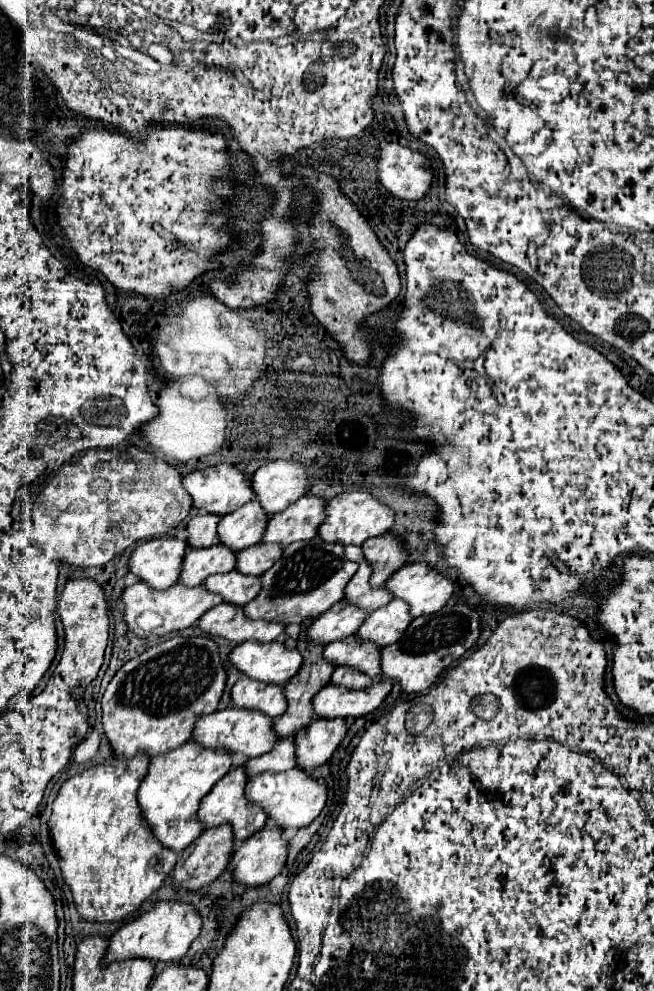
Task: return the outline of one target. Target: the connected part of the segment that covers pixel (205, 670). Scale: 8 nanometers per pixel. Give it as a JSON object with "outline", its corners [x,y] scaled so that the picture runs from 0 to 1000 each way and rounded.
{"outline":[[[263,643],[226,657],[199,665],[190,673],[177,677],[156,703],[156,732],[159,740],[171,752],[171,760],[180,766],[202,766],[211,760],[223,764],[251,762],[291,746],[300,726],[327,719],[343,697],[346,677],[336,667],[333,651],[324,643]]]}

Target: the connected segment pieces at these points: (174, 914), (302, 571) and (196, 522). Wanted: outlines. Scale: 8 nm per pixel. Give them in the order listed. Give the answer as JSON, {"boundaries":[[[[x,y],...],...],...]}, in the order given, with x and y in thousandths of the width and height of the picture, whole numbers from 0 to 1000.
{"boundaries":[[[[248,909],[232,917],[217,921],[211,927],[187,933],[165,950],[165,958],[156,966],[156,974],[193,970],[193,968],[229,968],[263,972],[278,968],[291,956],[291,952],[306,941],[306,923],[297,915],[278,909]]],[[[492,544],[453,546],[440,550],[431,562],[398,580],[401,594],[398,598],[373,610],[373,621],[379,625],[422,627],[434,633],[462,631],[471,625],[483,625],[498,619],[508,610],[523,606],[526,592],[544,578],[547,568],[538,568],[526,562],[526,550],[498,548]]],[[[318,518],[297,520],[284,530],[287,552],[309,554],[309,552],[330,550],[333,548],[333,538],[330,538],[333,526],[336,526],[336,522],[330,522],[330,520],[318,520]]]]}

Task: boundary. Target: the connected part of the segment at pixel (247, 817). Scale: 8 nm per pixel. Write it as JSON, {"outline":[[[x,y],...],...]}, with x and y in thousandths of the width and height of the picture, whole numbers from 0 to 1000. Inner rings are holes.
{"outline":[[[370,774],[355,776],[352,780],[346,780],[327,794],[324,798],[309,806],[306,816],[303,816],[303,828],[309,832],[309,837],[324,837],[324,835],[336,835],[336,832],[352,832],[358,839],[358,849],[373,849],[379,845],[385,845],[394,837],[404,835],[407,830],[407,822],[401,820],[398,814],[385,814],[376,806],[373,806],[373,792],[376,792],[379,784],[373,782]]]}

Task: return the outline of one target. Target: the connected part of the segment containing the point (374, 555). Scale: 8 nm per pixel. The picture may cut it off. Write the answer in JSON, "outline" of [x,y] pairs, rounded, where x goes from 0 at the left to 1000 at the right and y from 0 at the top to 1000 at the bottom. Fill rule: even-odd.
{"outline":[[[599,538],[557,546],[554,556],[563,570],[569,570],[569,592],[584,592],[590,584],[624,566],[624,558],[618,556],[612,544]]]}

